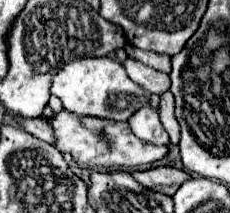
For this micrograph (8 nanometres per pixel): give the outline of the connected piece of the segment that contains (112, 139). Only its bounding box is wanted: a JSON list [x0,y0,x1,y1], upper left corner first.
[46,110,168,168]

